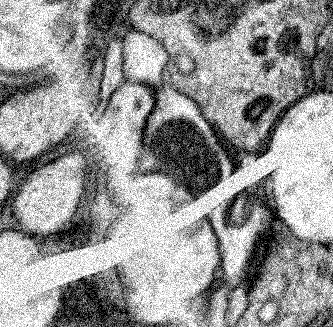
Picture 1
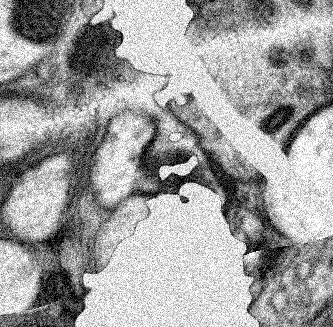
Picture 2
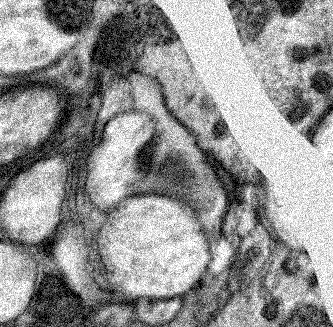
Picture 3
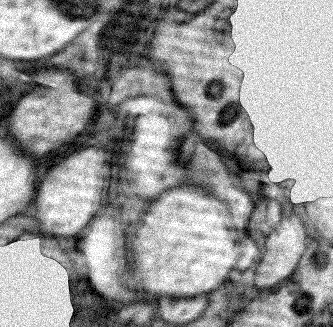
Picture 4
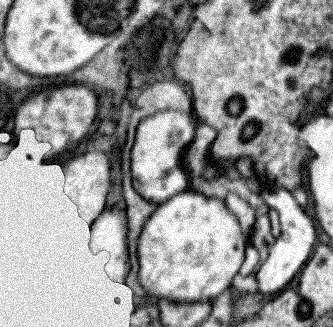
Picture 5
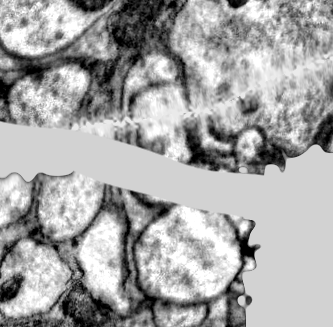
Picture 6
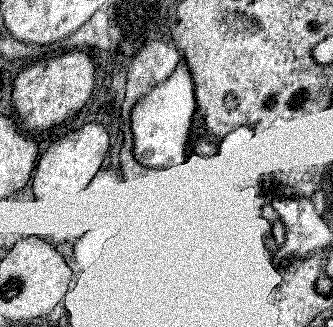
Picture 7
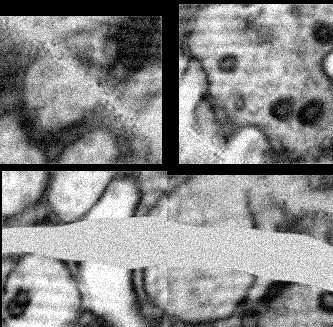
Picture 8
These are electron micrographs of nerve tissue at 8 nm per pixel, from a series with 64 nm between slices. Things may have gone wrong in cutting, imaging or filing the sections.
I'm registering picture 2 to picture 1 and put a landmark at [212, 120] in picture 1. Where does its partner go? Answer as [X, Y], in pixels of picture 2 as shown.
[210, 150]

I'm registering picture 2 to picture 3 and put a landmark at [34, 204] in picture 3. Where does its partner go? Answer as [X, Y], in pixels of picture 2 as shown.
[43, 202]

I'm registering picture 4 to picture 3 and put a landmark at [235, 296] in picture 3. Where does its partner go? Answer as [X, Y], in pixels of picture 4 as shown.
[262, 292]

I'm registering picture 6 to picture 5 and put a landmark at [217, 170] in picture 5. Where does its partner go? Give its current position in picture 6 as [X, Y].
[218, 144]

